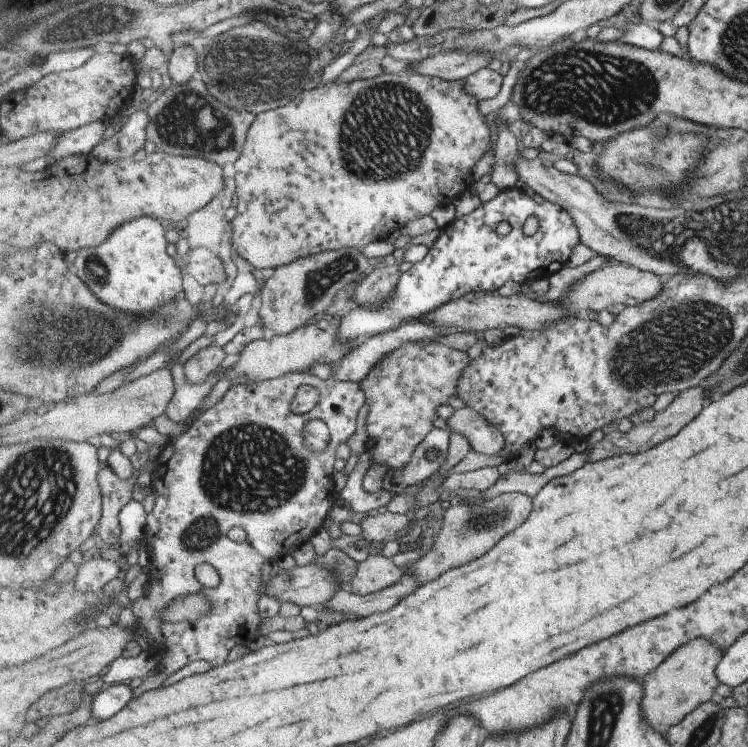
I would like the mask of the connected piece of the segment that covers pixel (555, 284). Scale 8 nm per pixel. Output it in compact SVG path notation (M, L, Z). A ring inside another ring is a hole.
M596 254L589 262L581 266L575 268L565 266L558 273L550 276L551 288L548 289L543 296L538 296L531 290L523 294L523 297L529 298L529 300L535 300L535 302L554 303L556 300L559 300L577 280L582 279L592 272L596 272L596 270L599 270L601 266L605 264L605 260L609 259L611 258L604 258L603 255Z

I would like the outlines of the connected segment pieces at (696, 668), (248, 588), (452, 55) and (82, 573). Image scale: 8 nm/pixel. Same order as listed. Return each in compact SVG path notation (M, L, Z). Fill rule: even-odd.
M699 638L687 646L681 646L659 670L647 676L647 718L659 730L667 730L679 724L694 712L698 706L715 699L713 689L719 686L718 666L723 654L720 646L711 639Z
M299 373L298 377L299 386L313 386L320 397L318 405L305 416L297 416L295 412L281 416L281 400L293 400L297 392L289 388L287 376L258 383L233 384L217 404L194 419L183 434L173 439L156 460L157 466L154 467L151 478L155 500L145 529L145 542L154 555L146 570L149 582L145 587L145 594L133 603L132 610L152 639L147 651L159 651L162 654L160 672L167 676L179 674L179 670L199 660L227 662L227 656L234 645L246 646L251 640L259 638L261 615L257 612L257 604L261 596L261 568L267 562L272 564L291 554L293 546L297 547L297 542L300 545L309 542L309 536L323 529L329 518L329 510L335 502L333 474L337 448L339 444L355 436L359 426L359 410L366 404L366 392L358 382L321 380L319 376L308 373ZM261 418L269 418L271 424L263 426L265 420ZM315 418L324 421L329 430L328 444L321 452L313 452L303 444L303 428L309 420ZM227 432L241 432L243 436L239 440L223 440ZM235 526L247 533L245 542L234 542L229 538L229 530ZM199 564L215 564L215 568L223 576L217 588L201 586L195 576L195 568ZM197 592L203 592L212 602L212 611L199 621L193 621L191 625L190 622L167 623L160 616L170 602Z
M449 51L428 58L420 63L409 64L409 72L417 72L444 81L464 81L482 68L489 66L492 55Z
M99 557L96 560L89 560L80 564L77 576L73 580L75 590L81 592L96 592L104 589L112 580L119 576L119 565L103 560Z

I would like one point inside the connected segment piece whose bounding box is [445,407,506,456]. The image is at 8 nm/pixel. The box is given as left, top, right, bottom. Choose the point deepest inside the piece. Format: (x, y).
(485, 438)

